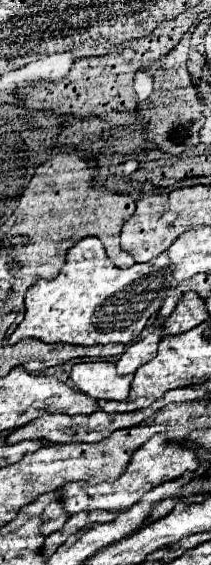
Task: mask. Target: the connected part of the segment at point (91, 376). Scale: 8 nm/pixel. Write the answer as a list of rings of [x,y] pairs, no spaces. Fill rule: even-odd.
[[[79,362],[71,370],[71,380],[95,400],[125,400],[133,374],[119,376],[113,362]]]

